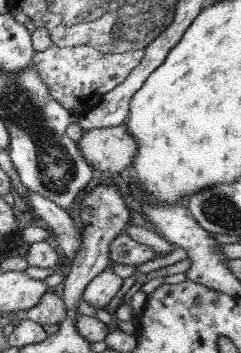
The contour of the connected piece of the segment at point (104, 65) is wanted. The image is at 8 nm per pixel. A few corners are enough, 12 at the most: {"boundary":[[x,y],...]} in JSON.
{"boundary":[[51,43],[33,55],[51,96],[78,118],[126,81],[146,49]]}

